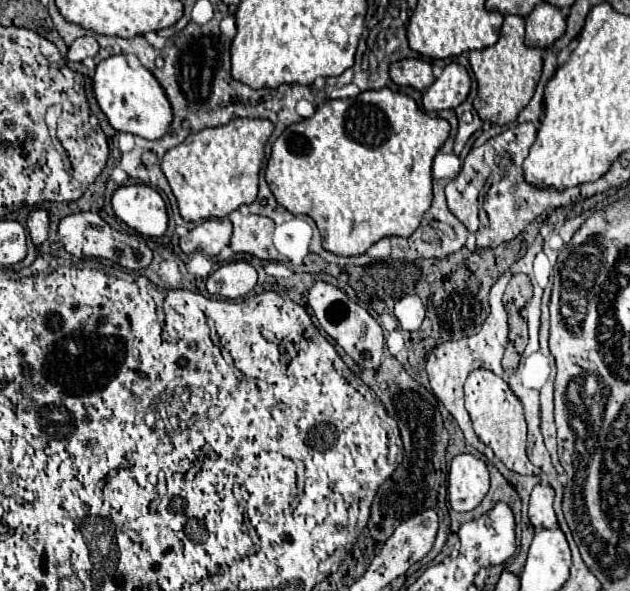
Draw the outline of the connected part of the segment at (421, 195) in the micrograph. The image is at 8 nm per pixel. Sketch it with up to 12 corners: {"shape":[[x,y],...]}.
{"shape":[[391,89],[317,107],[265,181],[323,249],[363,255],[431,207],[449,123]]}

